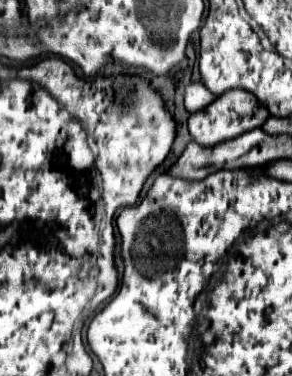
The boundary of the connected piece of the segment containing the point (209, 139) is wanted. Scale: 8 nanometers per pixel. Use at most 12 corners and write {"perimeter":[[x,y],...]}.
{"perimeter":[[226,91],[188,117],[198,145],[260,127],[268,111],[248,91]]}

